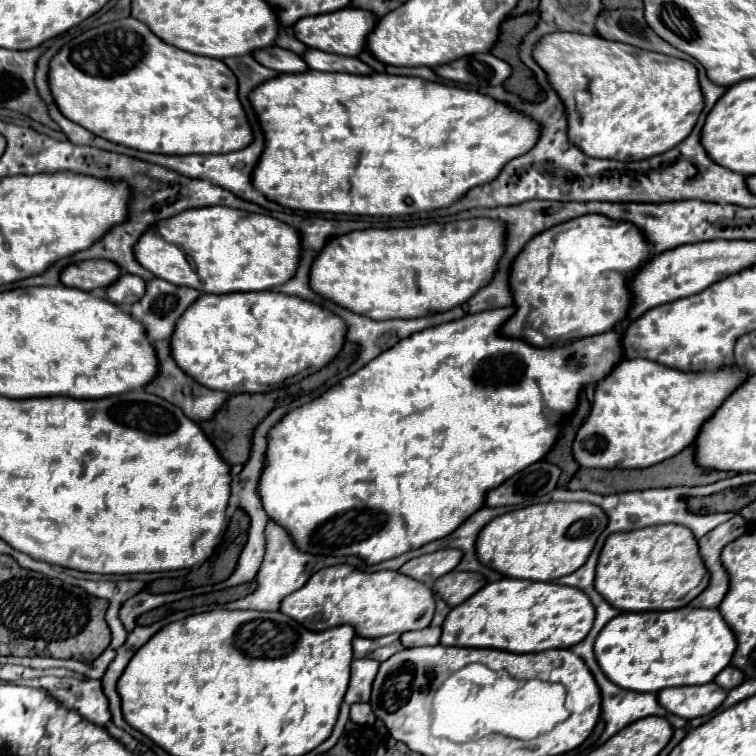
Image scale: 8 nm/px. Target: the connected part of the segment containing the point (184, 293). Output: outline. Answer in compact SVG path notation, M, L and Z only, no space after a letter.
M153 279L147 283L145 297L131 305L129 313L147 327L151 341L169 341L177 319L199 295L197 289Z

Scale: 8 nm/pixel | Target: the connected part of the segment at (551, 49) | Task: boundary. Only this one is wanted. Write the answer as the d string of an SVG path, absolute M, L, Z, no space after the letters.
M581 33L545 35L537 43L533 57L547 71L553 89L557 89L561 101L565 103L569 141L581 147L589 157L637 161L661 155L663 151L679 145L691 133L699 113L703 111L703 93L697 79L697 67L685 59L643 51L627 43Z

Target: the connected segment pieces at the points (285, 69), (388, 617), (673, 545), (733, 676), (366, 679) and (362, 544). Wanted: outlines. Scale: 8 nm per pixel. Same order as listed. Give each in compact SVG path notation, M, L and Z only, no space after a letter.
M273 45L269 49L259 49L257 53L253 53L253 57L261 65L265 65L269 69L275 69L279 73L299 73L299 71L309 69L301 55L297 55L293 51L287 51L287 49L281 49L277 45Z
M333 565L319 569L297 591L281 601L281 613L289 615L305 629L325 631L337 625L351 625L359 637L377 639L389 633L425 629L435 613L433 591L399 571L359 571L351 565Z
M657 525L607 537L595 589L619 611L669 611L689 605L707 587L705 573L693 533L683 525Z
M729 665L729 667L725 667L725 669L715 677L715 683L729 691L729 689L733 689L733 687L741 685L741 683L743 683L743 679L745 679L745 677L743 677L743 673L741 673L737 667Z
M353 659L351 663L351 681L349 681L349 689L345 693L345 703L353 705L353 703L365 703L369 701L371 695L371 683L377 675L379 663L375 659Z
M501 307L491 311L481 311L475 315L465 315L457 321L443 323L439 327L431 327L409 335L395 347L381 353L369 361L369 365L361 367L357 373L345 377L341 383L325 391L321 397L313 399L307 405L287 413L269 433L269 465L265 465L265 473L261 475L261 499L269 513L269 519L277 521L287 529L293 537L295 545L313 555L357 555L365 559L369 565L399 557L411 549L423 547L435 539L447 537L453 529L457 529L469 515L485 505L485 495L489 489L495 489L521 469L541 461L555 441L561 435L563 417L571 415L577 409L577 399L583 387L597 385L603 381L615 365L623 361L621 333L607 331L593 337L577 339L563 347L533 347L527 341L501 335L501 327L513 317L515 307Z

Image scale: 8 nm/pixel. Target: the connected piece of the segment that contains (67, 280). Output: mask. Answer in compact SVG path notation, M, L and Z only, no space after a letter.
M95 259L65 267L61 273L61 283L67 287L77 287L81 291L93 291L113 285L119 279L119 275L121 267L117 267L113 261Z

